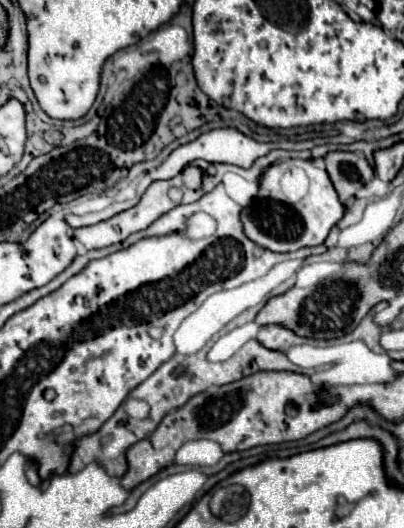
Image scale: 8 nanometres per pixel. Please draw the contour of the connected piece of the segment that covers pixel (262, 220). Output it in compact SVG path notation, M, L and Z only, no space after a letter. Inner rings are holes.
M323 158L318 159L288 159L280 165L274 165L266 171L266 177L260 185L256 203L252 201L250 207L242 211L242 223L246 235L264 249L270 251L298 251L302 247L316 247L322 245L328 237L330 229L344 217L344 205L340 203L332 181L328 179L326 165ZM292 167L304 169L308 177L308 191L304 197L290 201L290 197L282 191L282 177Z

